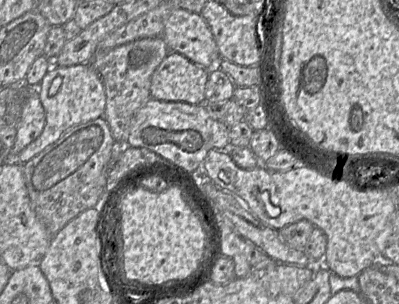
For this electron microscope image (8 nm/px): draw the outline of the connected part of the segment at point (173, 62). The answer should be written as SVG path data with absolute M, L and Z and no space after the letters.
M169 52L151 77L151 97L157 100L187 102L199 105L205 102L209 71L177 52Z

